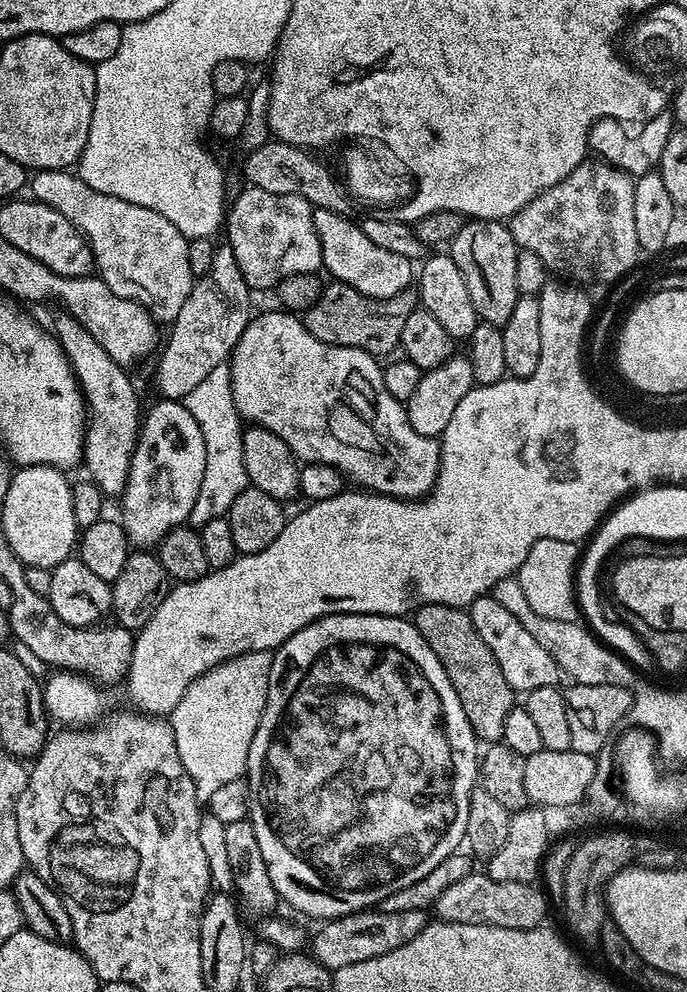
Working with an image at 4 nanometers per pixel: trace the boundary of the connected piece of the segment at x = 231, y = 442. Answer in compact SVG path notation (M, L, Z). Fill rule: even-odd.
M227 363L220 364L203 378L198 385L186 394L182 403L193 415L206 444L206 469L202 474L201 489L198 490L197 501L188 515L191 527L201 528L214 518L225 516L233 505L235 498L246 487L249 487L246 474L245 454L242 451L244 422L233 400L231 390L230 367Z

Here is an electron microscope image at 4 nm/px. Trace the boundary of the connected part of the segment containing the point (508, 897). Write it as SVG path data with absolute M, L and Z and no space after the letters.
M473 870L466 878L448 887L434 906L436 920L451 924L493 924L503 928L539 928L545 923L550 900L535 883L494 882L487 871Z

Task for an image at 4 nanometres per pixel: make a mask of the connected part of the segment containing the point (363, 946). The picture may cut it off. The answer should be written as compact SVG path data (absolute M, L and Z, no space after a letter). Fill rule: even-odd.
M425 910L351 912L349 916L325 920L317 927L320 929L316 937L310 940L310 955L329 970L354 966L354 962L366 962L366 958L378 958L378 954L390 954L390 950L398 950L398 946L410 942L410 938L414 938L414 934L421 932L429 922L430 916Z

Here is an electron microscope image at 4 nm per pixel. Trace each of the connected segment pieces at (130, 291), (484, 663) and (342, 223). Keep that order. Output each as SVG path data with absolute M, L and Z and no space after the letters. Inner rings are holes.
M39 169L31 175L28 188L33 199L58 210L83 233L91 246L97 275L114 294L137 301L159 323L170 324L177 318L186 298L191 294L196 277L190 270L188 240L176 226L154 210L114 198L113 195L99 193L86 182L82 182L77 173L67 169Z
M427 604L416 609L414 623L424 641L430 646L430 650L434 650L438 662L442 662L442 670L446 670L446 674L454 686L454 694L458 694L458 698L462 702L462 710L466 710L466 718L470 718L470 726L474 730L477 741L503 741L506 716L510 714L512 708L517 707L518 696L512 691L510 682L506 682L506 678L502 678L502 666L498 666L498 658L494 658L490 646L486 646L486 642L482 642L482 637L478 635L478 630L474 630L474 622L468 616L467 611L445 604Z
M313 208L314 230L318 230L318 242L322 246L323 271L333 281L354 286L370 298L394 298L394 294L409 291L414 280L414 264L402 254L378 247L362 234L359 223L345 213Z

